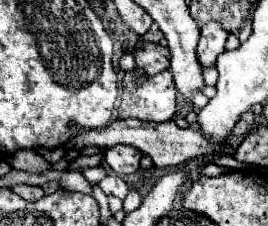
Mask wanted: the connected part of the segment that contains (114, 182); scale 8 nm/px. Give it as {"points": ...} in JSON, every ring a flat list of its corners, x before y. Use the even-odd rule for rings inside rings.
{"points":[[107,176,98,183,98,187,106,193,106,195,113,195,118,199,125,199,128,194,127,184,120,179,115,179,113,176]]}

